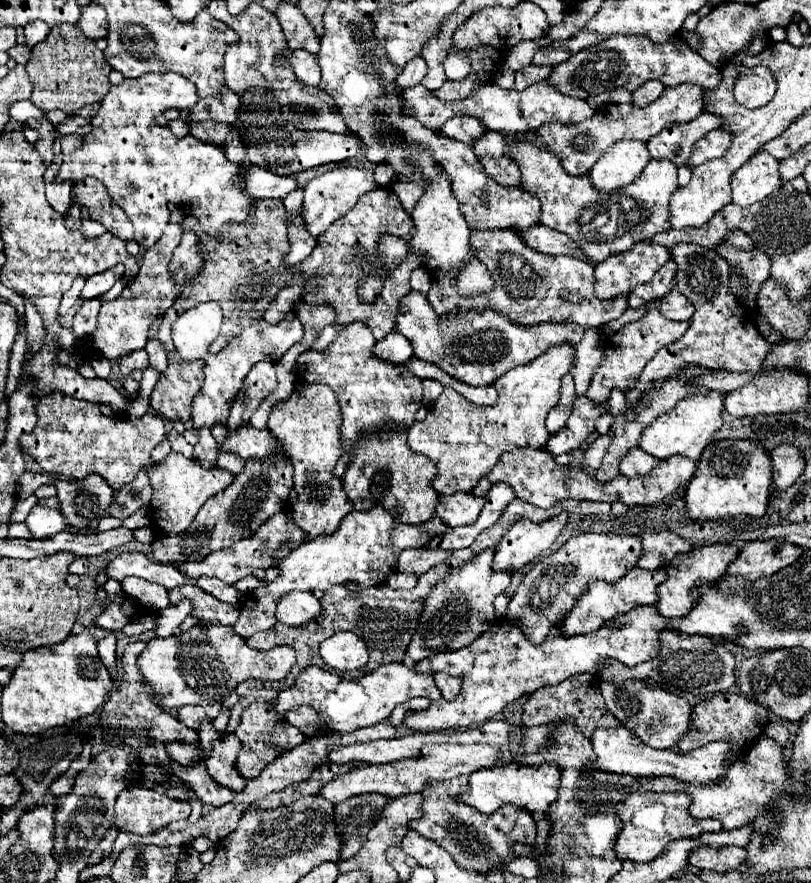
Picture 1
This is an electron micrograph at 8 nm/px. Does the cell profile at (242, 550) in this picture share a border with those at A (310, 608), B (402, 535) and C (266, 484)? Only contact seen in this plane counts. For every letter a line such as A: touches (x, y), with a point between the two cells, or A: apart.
A: apart
B: touches (299, 545)
C: touches (236, 541)

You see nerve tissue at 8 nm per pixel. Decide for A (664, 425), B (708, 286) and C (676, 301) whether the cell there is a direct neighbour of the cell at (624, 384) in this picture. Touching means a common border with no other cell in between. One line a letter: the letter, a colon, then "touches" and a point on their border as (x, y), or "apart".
A: apart
B: touches (655, 354)
C: touches (669, 318)

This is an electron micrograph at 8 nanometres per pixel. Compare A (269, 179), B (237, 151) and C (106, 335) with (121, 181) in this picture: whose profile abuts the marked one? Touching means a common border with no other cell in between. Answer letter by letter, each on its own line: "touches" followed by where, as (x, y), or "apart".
A: touches (246, 191)
B: touches (228, 158)
C: touches (160, 237)

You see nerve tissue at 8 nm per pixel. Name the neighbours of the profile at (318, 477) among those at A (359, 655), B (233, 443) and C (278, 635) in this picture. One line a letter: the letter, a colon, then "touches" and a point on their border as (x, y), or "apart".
A: apart
B: touches (276, 438)
C: apart

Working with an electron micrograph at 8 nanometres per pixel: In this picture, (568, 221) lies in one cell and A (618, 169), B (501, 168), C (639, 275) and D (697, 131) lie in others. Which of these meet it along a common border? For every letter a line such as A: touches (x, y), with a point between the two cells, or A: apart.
A: touches (617, 188)
B: touches (520, 169)
C: touches (625, 250)
D: touches (665, 160)

